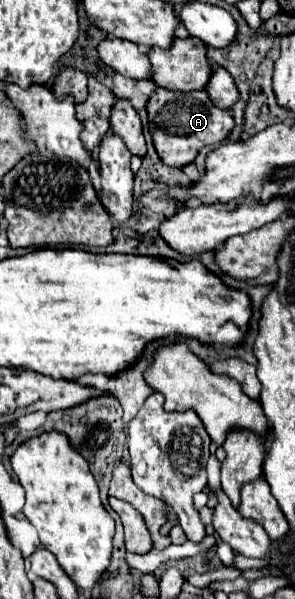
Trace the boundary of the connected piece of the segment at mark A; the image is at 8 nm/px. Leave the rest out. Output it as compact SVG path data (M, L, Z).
M215 65L215 75L211 75L211 83L207 83L207 91L169 91L169 89L157 89L147 103L149 113L149 127L153 145L157 149L157 155L163 163L169 167L183 169L185 165L193 163L199 155L201 147L207 145L219 145L229 137L229 133L235 127L235 121L229 113L229 109L239 101L239 91L235 87L235 81L231 79L229 71Z

